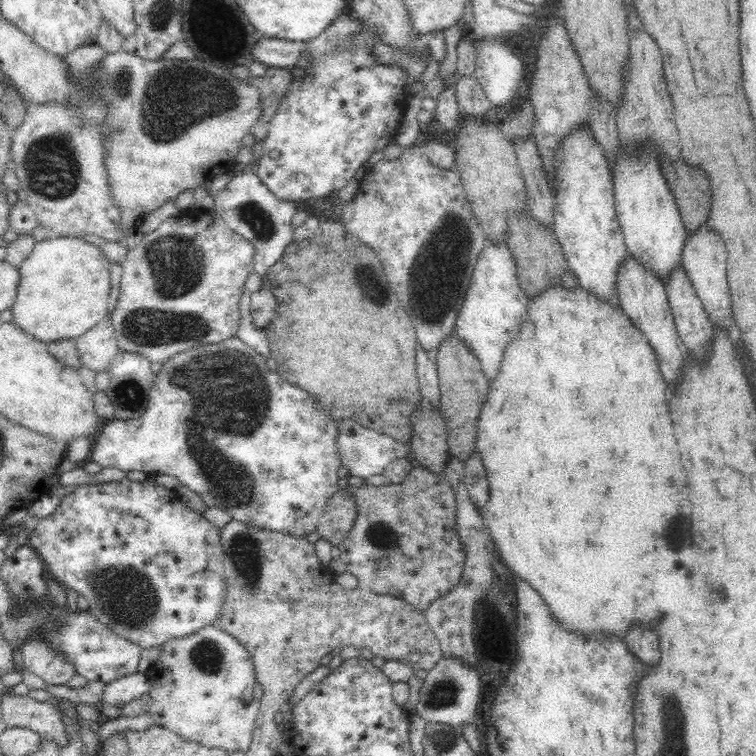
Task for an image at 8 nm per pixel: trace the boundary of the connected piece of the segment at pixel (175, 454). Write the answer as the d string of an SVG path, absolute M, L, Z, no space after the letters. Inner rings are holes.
M233 336L222 343L192 348L190 351L180 352L178 355L164 360L161 370L155 375L154 384L150 388L150 402L146 412L143 412L138 419L105 420L93 439L88 459L97 462L102 468L119 468L126 473L138 470L138 472L145 472L148 475L169 474L178 480L181 487L187 486L191 491L199 494L207 507L221 508L231 518L256 528L286 533L293 537L305 537L317 530L318 521L324 512L328 499L341 490L338 486L338 468L342 466L342 461L340 461L340 453L336 449L336 436L338 436L338 423L332 417L318 410L314 399L308 392L288 384L276 370L271 371L268 368L264 356L240 341L238 336Z

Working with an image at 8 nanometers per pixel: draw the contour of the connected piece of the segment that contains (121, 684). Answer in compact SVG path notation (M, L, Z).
M136 671L134 674L123 676L105 686L103 700L113 707L122 707L124 704L148 695L153 685L146 674Z

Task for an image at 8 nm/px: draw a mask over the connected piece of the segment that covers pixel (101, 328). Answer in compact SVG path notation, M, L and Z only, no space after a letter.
M110 314L74 341L81 358L81 365L97 373L106 371L110 361L121 352Z

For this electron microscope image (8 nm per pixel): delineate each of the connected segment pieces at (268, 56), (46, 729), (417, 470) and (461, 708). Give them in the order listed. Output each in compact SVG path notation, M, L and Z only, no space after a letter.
M262 38L252 50L252 56L254 60L264 62L269 68L287 68L298 64L306 47L307 44L302 41Z
M8 689L3 692L1 714L6 728L28 728L42 739L56 742L62 748L70 737L62 721L60 708L38 702L29 696L16 696Z
M418 465L410 470L410 474L406 476L401 484L385 483L383 486L368 486L365 483L359 488L355 488L354 497L356 497L356 508L358 514L354 518L354 526L350 532L346 534L344 540L340 542L339 560L346 564L345 572L353 574L358 579L358 587L376 593L379 595L390 595L406 601L408 604L415 606L418 610L426 610L428 605L438 597L444 596L453 586L458 584L461 579L464 561L466 560L465 548L462 541L459 539L459 534L456 530L456 501L455 494L445 473L434 474L427 468Z
M442 656L438 664L434 664L434 668L427 671L427 677L423 682L417 705L417 714L420 717L428 723L460 728L472 723L482 694L482 680L478 668L464 664L453 656Z

